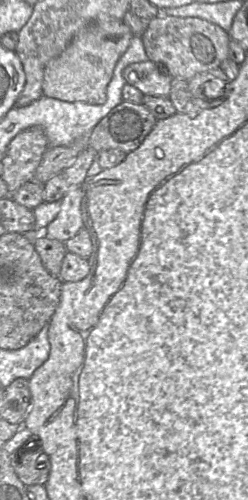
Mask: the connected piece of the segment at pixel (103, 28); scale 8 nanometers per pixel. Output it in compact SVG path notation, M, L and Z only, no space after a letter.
M100 16L83 27L64 51L50 60L44 68L43 95L67 102L104 104L107 87L120 57L128 49L133 38L131 29L123 20Z

